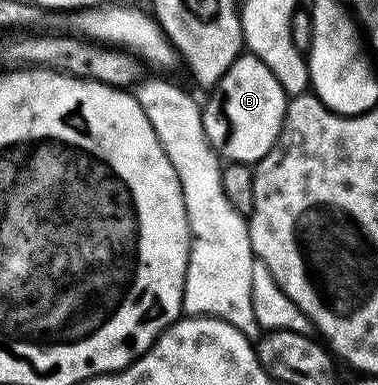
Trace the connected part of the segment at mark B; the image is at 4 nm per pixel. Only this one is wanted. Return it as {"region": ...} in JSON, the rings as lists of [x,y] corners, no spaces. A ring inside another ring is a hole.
{"region":[[[242,53],[208,95],[201,116],[203,133],[207,133],[211,149],[222,160],[256,165],[275,145],[285,120],[287,96],[283,85],[275,81],[275,73],[271,73],[259,57]]]}

